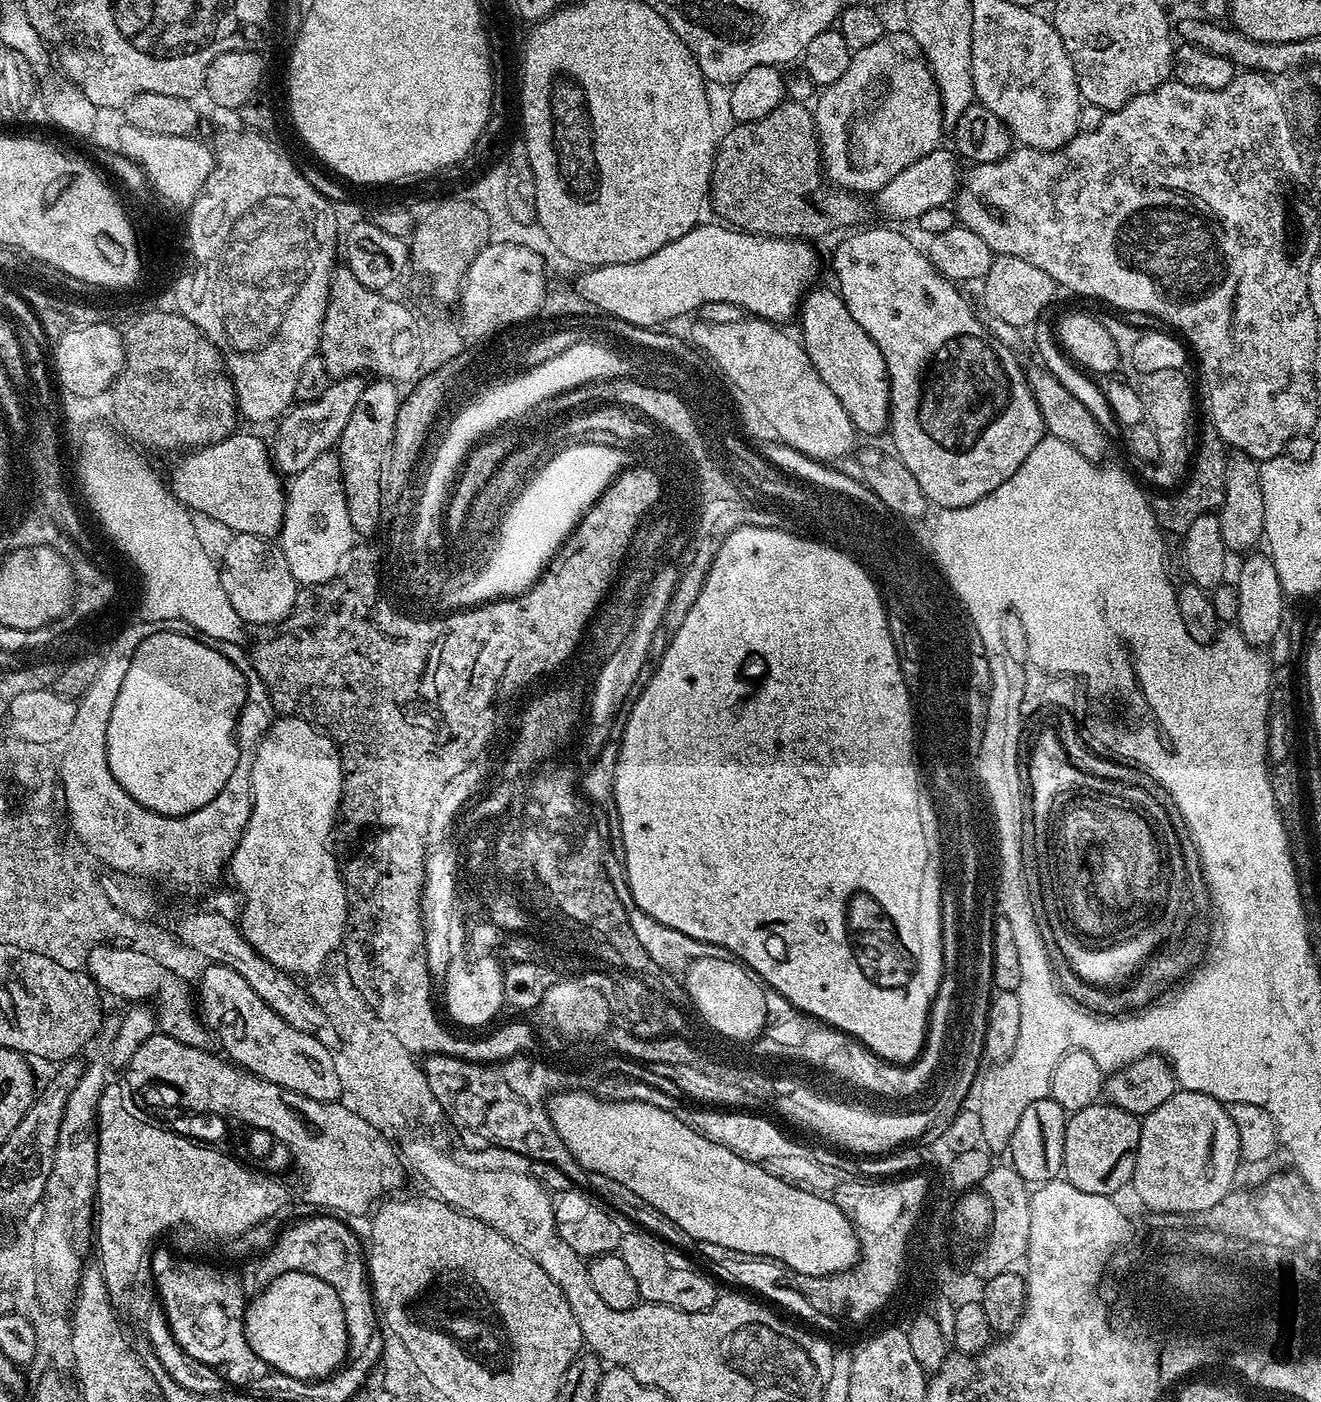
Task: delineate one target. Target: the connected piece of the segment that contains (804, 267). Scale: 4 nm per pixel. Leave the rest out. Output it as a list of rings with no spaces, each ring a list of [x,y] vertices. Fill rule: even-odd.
[[[701,222],[690,229],[682,238],[654,250],[646,258],[629,264],[604,264],[601,268],[588,268],[581,278],[578,291],[593,309],[617,316],[643,328],[664,326],[675,316],[700,310],[704,303],[730,302],[743,309],[749,317],[773,322],[784,322],[797,315],[806,293],[817,283],[820,260],[811,243],[806,240],[783,240],[777,236],[758,236],[741,232],[723,223]]]

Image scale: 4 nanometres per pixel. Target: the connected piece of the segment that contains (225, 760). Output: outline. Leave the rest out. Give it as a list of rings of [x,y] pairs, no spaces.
[[[171,630],[142,640],[107,723],[107,765],[115,780],[140,805],[166,817],[185,816],[208,805],[238,766],[235,732],[249,690],[241,667],[214,648],[193,635]]]

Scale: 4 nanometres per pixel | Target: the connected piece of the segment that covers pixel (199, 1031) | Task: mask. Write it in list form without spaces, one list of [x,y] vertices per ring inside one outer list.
[[[117,946],[109,949],[100,949],[89,957],[92,959],[91,977],[99,977],[96,984],[105,993],[112,996],[121,996],[127,1002],[148,1002],[156,1000],[154,1011],[159,1031],[163,1035],[174,1038],[186,1046],[207,1049],[210,1041],[210,1029],[204,1023],[197,1005],[194,1003],[194,992],[188,989],[187,979],[180,979],[164,966],[150,958],[147,954],[129,946]]]

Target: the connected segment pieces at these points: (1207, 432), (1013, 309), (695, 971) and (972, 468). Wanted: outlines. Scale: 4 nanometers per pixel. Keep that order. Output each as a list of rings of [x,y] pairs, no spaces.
[[[1207,422],[1201,425],[1201,428],[1200,425],[1198,428],[1198,447],[1194,452],[1194,463],[1191,465],[1190,475],[1175,490],[1160,494],[1157,500],[1151,501],[1156,523],[1165,533],[1182,534],[1190,526],[1190,522],[1194,522],[1194,518],[1202,518],[1215,513],[1224,505],[1229,453],[1218,430],[1214,430],[1214,426]]]
[[[996,256],[990,270],[982,281],[984,287],[984,308],[996,320],[1012,328],[1031,329],[1044,311],[1053,307],[1052,299],[1058,293],[1058,285],[1046,270],[1026,262],[1026,258]]]
[[[716,954],[695,958],[688,964],[684,972],[685,993],[714,1031],[738,1042],[757,1039],[768,1024],[765,987],[739,961],[713,955]]]
[[[867,228],[845,235],[848,237],[837,246],[836,253],[832,256],[832,268],[836,271],[836,280],[840,283],[838,291],[844,297],[846,310],[850,310],[854,322],[858,322],[858,326],[862,326],[862,330],[866,330],[866,334],[870,334],[870,338],[874,338],[878,350],[882,350],[882,358],[886,362],[888,385],[892,395],[890,437],[892,436],[893,446],[891,445],[891,447],[894,449],[895,455],[899,456],[900,461],[906,466],[906,470],[910,470],[910,474],[914,474],[918,486],[922,486],[922,494],[927,498],[929,505],[936,507],[937,504],[938,507],[949,508],[949,510],[965,508],[986,498],[986,494],[998,490],[998,486],[1002,486],[1002,482],[1006,482],[1006,478],[1010,478],[1010,474],[1014,474],[1014,470],[1018,470],[1018,466],[1022,466],[1022,462],[1026,462],[1026,454],[1030,454],[1030,450],[1034,450],[1034,446],[1038,446],[1038,442],[1046,435],[1044,419],[1034,402],[1034,394],[1030,394],[1025,369],[1023,367],[1020,369],[1015,354],[998,337],[991,336],[984,329],[983,322],[972,313],[971,306],[964,301],[963,294],[956,289],[959,287],[953,281],[947,280],[928,261],[927,255],[921,249],[919,252],[902,233],[895,232],[892,228]]]

